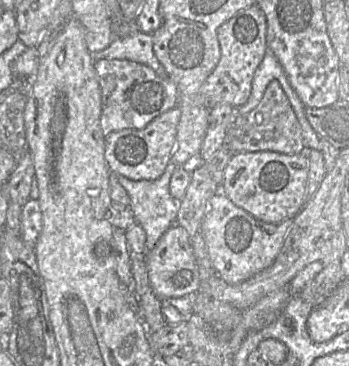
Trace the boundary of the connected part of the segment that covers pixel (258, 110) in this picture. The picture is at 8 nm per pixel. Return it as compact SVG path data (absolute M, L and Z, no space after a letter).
M273 81L267 86L262 100L250 113L246 115L235 113L224 146L233 154L268 151L296 155L307 152L302 140L300 124L278 82Z

